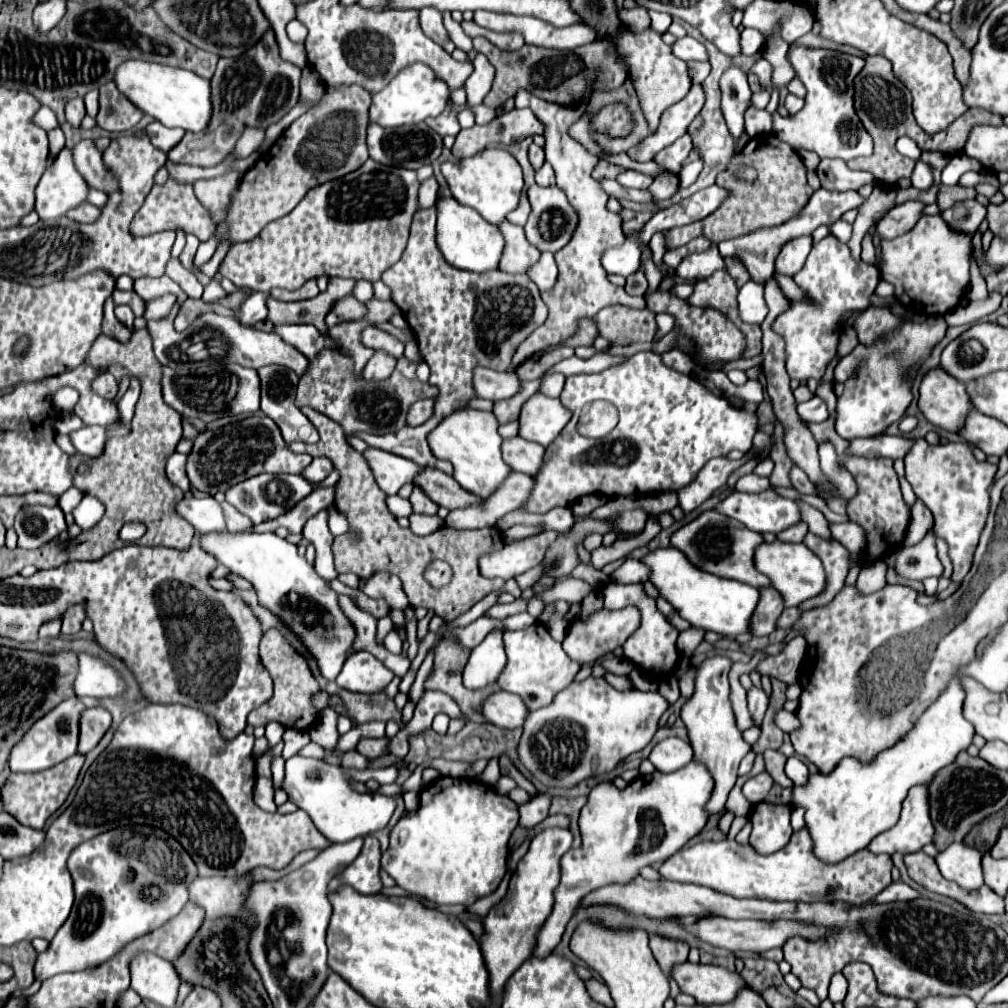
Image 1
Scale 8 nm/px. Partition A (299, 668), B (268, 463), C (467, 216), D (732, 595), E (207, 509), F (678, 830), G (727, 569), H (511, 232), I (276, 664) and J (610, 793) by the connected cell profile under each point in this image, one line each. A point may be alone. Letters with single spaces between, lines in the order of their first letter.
A I
B
C
D
E
F J
G
H

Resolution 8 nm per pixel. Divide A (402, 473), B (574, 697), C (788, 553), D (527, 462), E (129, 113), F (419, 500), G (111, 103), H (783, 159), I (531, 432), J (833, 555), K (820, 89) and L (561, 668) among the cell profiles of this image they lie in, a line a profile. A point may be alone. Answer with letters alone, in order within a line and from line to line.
A
B
C
D
E G
F
H
I
J
K
L

